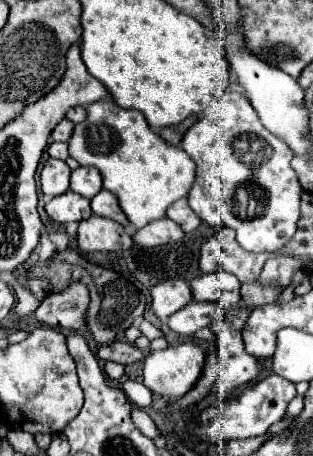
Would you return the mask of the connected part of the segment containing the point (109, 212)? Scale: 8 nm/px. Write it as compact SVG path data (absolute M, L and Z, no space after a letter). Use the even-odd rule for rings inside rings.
M101 190L99 194L95 194L95 198L91 200L91 210L97 216L105 216L105 218L111 218L115 222L121 222L125 228L129 226L129 220L123 214L123 210L119 208L119 202L117 202L115 194L111 194L107 190Z

